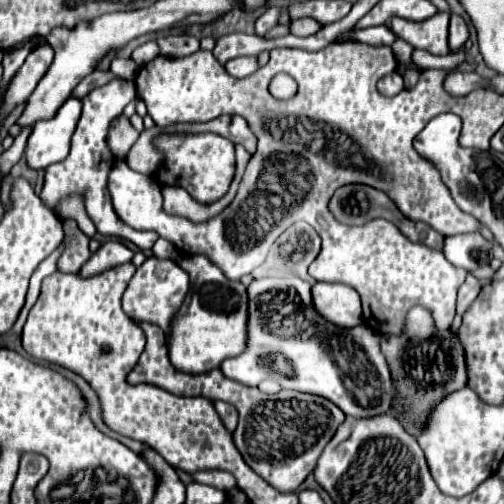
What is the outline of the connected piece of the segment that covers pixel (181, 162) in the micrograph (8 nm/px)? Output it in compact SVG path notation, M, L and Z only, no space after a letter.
M215 133L185 137L163 135L157 139L157 145L165 153L165 163L155 175L159 183L185 187L199 203L213 203L227 193L235 173L235 153L233 143L229 139L223 139Z

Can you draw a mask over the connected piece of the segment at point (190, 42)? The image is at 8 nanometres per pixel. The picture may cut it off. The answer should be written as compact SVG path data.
M167 35L157 39L163 57L187 57L199 51L199 39L191 35Z

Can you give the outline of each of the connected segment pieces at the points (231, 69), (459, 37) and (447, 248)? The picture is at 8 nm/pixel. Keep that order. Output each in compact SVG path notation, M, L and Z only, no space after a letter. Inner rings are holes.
M239 57L228 61L225 69L233 77L247 77L259 69L257 57Z
M453 13L451 15L451 23L449 23L449 45L451 45L451 51L461 49L467 39L469 39L469 27L467 27L465 19Z
M481 233L451 235L451 237L445 237L443 255L455 267L475 271L483 265L489 265L491 243Z

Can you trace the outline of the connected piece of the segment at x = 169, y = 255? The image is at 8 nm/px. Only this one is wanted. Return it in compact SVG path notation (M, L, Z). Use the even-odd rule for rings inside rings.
M159 237L157 243L153 245L153 255L155 257L161 257L161 259L177 259L179 251L173 247L173 243L169 243L167 239Z

